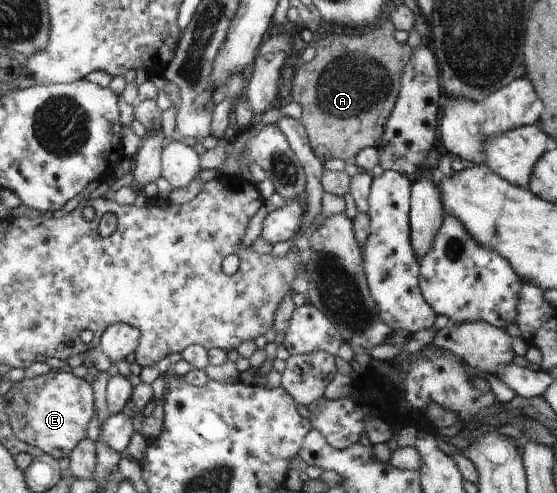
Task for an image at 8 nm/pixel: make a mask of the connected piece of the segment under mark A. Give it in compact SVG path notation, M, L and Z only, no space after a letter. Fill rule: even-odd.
M384 20L382 26L370 26L367 29L368 34L354 38L333 31L321 33L313 42L316 48L314 58L307 63L300 62L291 78L292 98L303 107L300 120L305 126L314 154L328 165L342 164L365 148L379 146L401 89L403 68L412 58L412 46L394 39L396 28L392 20Z

